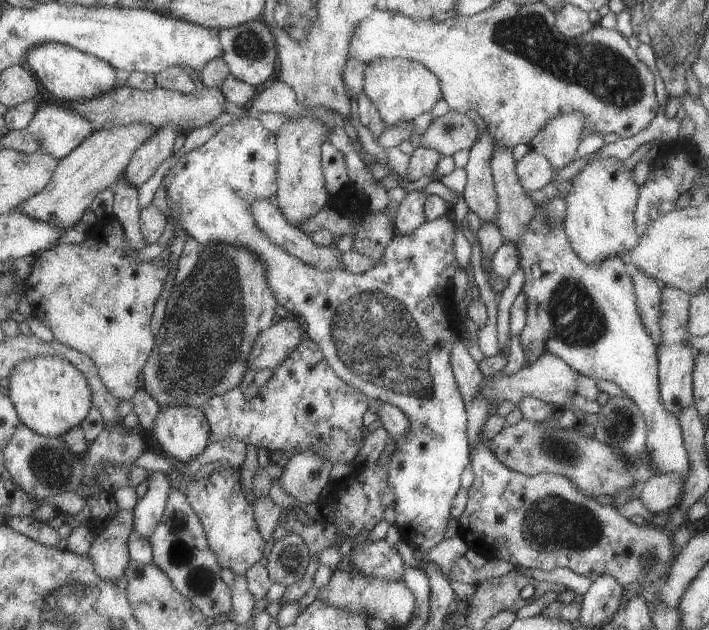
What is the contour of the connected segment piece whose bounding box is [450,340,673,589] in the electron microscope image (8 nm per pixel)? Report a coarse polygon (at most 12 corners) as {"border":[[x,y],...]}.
{"border":[[457,340],[473,481],[456,520],[487,560],[642,588],[671,533],[479,438],[483,374]]}

